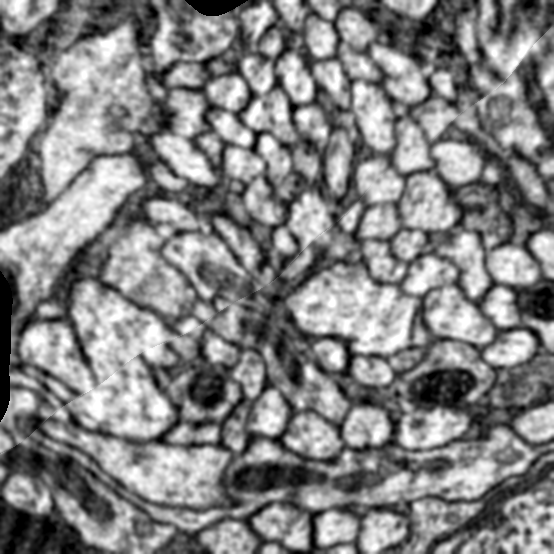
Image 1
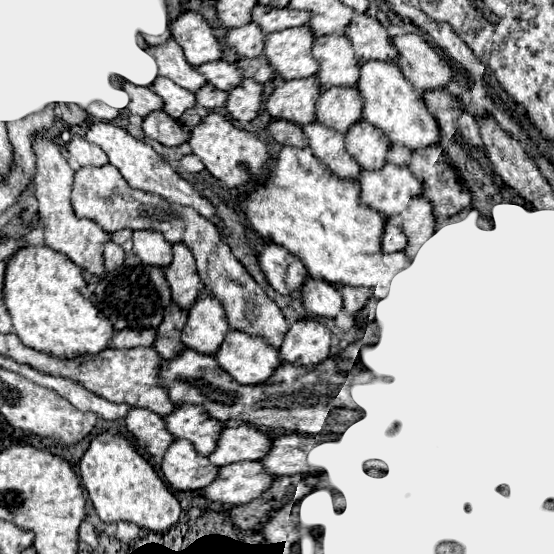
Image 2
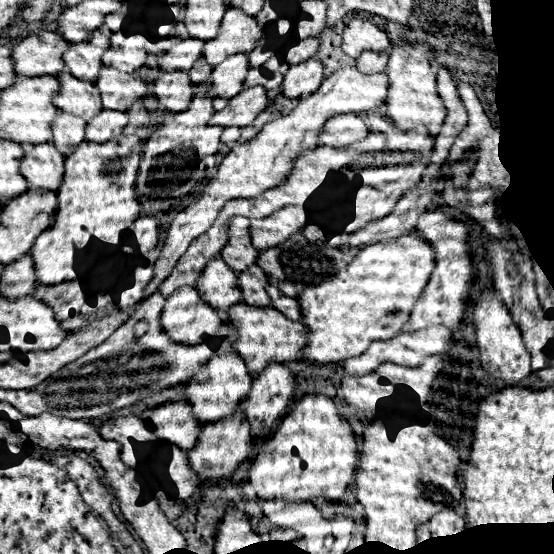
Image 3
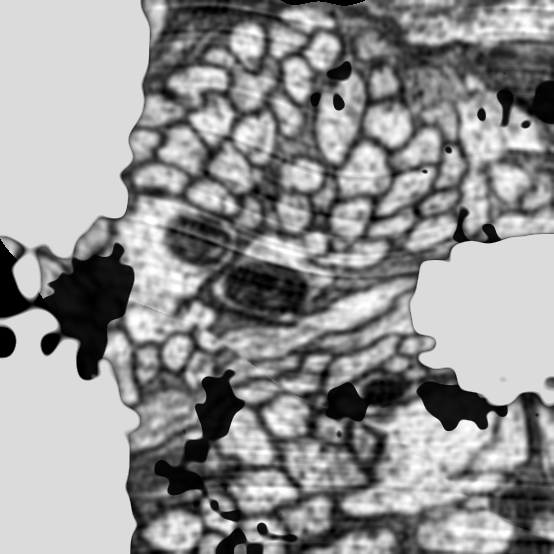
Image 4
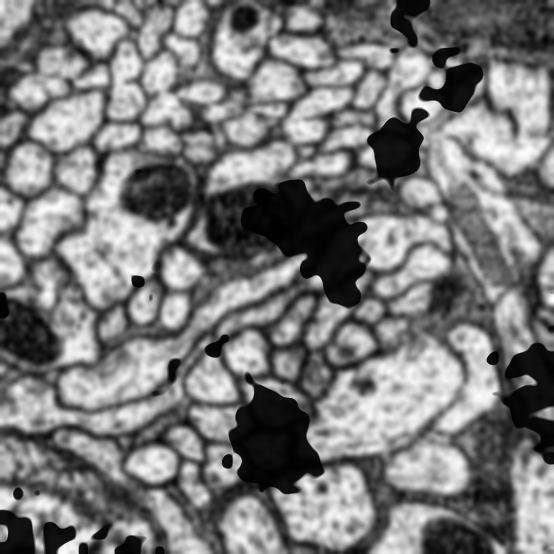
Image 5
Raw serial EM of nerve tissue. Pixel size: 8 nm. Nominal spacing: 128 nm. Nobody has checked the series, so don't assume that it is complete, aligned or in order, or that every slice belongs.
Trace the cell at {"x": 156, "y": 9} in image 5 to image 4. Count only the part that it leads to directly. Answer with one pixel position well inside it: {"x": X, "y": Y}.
{"x": 250, "y": 92}

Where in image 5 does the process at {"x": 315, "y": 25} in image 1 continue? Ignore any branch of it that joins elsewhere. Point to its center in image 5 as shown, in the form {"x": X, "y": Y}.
{"x": 192, "y": 17}

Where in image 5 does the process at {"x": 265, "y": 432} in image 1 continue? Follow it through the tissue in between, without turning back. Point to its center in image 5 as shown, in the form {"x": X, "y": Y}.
{"x": 247, "y": 356}

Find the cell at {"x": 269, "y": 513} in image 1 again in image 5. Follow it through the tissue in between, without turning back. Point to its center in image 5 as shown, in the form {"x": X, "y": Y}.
{"x": 226, "y": 425}

